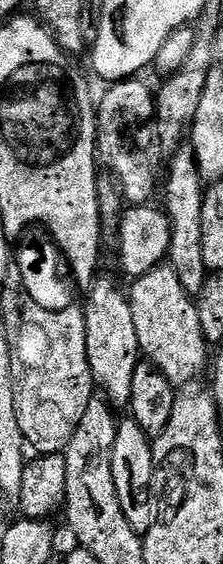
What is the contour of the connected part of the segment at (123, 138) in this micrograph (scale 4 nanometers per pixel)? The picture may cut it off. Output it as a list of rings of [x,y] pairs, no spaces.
[[[132,77],[108,86],[103,100],[97,103],[97,155],[112,171],[124,200],[131,205],[147,205],[152,202],[151,194],[155,191],[155,171],[147,164],[147,155],[143,151],[135,151],[139,143],[135,138],[139,135],[139,119],[154,120],[157,110],[157,99],[138,78]]]

